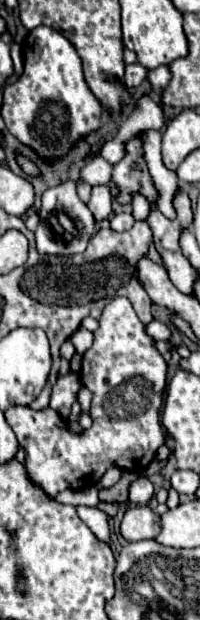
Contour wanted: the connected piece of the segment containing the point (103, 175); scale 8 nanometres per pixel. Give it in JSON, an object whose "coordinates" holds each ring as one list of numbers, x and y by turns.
{"coordinates":[[97,155,89,164,81,169,81,176,95,176,95,180,103,181,103,184,107,184,111,181,112,165,100,155]]}

